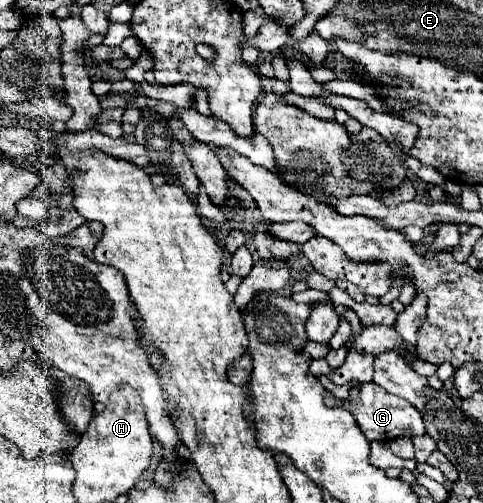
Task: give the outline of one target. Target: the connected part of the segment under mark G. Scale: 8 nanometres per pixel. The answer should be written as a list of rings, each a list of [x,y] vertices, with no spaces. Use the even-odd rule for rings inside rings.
[[[374,382],[360,384],[360,390],[362,390],[362,396],[354,398],[350,408],[352,408],[352,414],[354,414],[360,430],[364,432],[364,436],[370,442],[372,440],[394,440],[398,436],[412,438],[412,436],[420,436],[420,434],[426,432],[420,412],[408,400],[384,392],[384,388],[380,388]]]

